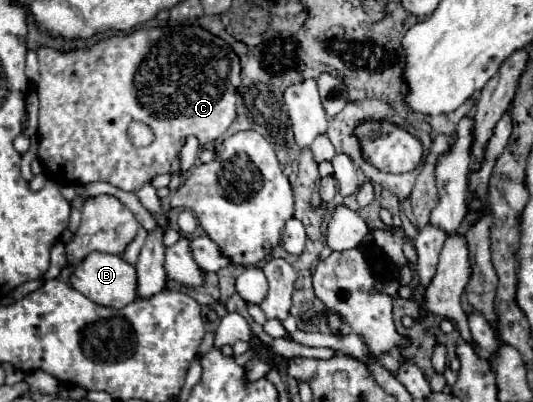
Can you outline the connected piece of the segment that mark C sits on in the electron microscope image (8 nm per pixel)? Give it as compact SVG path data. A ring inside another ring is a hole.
M177 25L177 27L155 27L155 29L139 29L133 31L129 35L121 35L121 37L111 37L111 39L103 39L99 41L95 47L91 49L79 49L79 51L71 51L71 53L59 53L55 49L39 49L37 51L39 57L39 71L41 71L41 79L37 83L37 95L39 95L39 161L43 163L45 175L53 181L59 181L63 185L87 185L87 183L95 183L95 181L105 181L111 183L113 187L119 187L123 191L135 193L139 191L145 183L149 183L155 175L163 175L171 171L171 163L173 159L179 155L181 143L185 137L193 135L199 139L201 145L213 143L217 141L227 129L229 125L235 121L235 101L237 101L237 87L241 83L239 77L239 57L233 53L233 49L219 37L211 35L209 31L195 27L195 25ZM131 121L141 121L145 125L149 125L155 133L155 139L151 145L147 147L135 147L129 137L127 137L127 127Z

